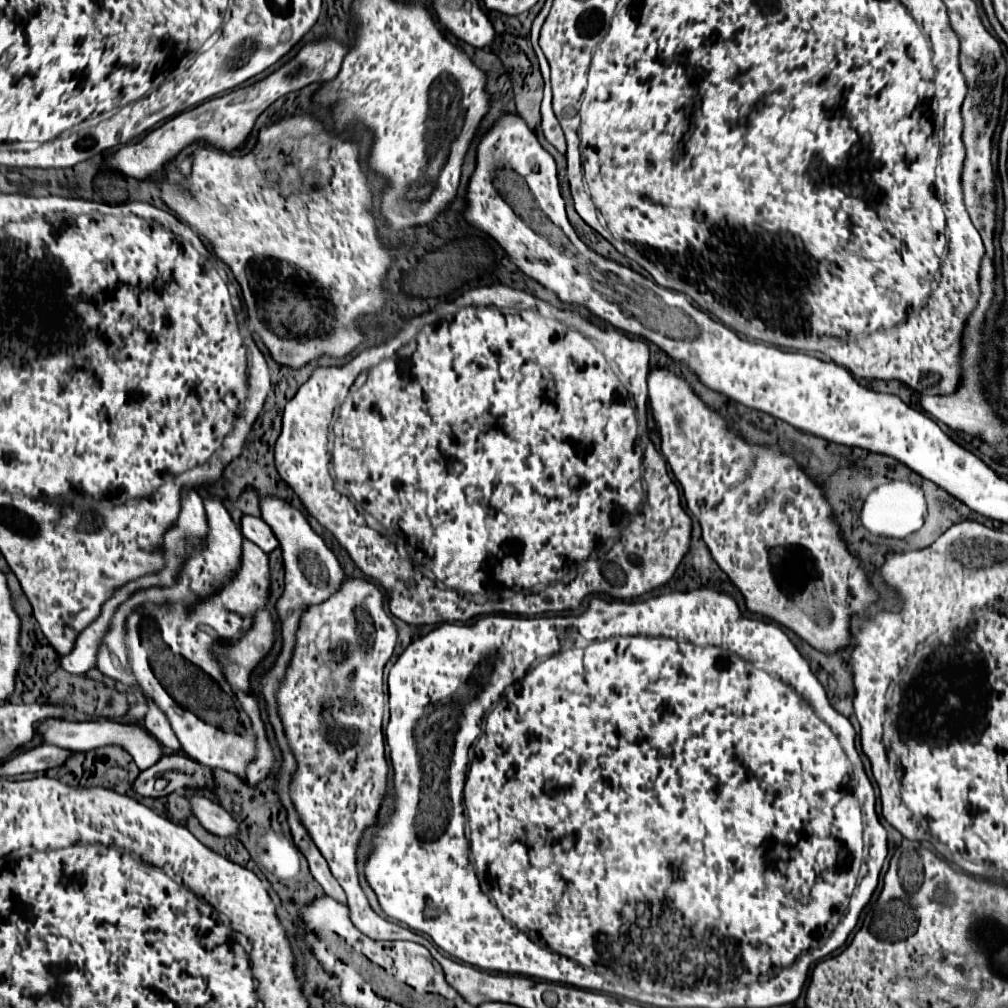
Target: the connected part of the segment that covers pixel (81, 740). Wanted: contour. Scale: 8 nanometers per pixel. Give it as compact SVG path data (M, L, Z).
M51 719L41 725L41 735L47 743L63 747L63 749L75 749L75 751L91 751L103 745L117 745L133 755L137 761L137 767L145 771L147 767L155 765L163 755L163 745L141 725L135 723L115 723L115 721L87 721L87 723L73 723L65 719Z

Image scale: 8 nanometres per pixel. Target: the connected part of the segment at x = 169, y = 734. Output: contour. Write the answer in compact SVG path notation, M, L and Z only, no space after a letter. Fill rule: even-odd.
M143 693L145 699L147 699L147 713L145 713L145 727L169 749L173 751L181 751L181 745L179 745L179 739L175 737L165 713L151 701L151 697L147 697L147 693Z

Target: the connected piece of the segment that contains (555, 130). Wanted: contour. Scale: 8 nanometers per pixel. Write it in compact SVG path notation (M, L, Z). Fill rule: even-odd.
M549 67L549 79L545 75L543 101L541 101L541 129L543 129L543 135L545 139L559 151L559 153L565 153L565 135L559 127L559 121L555 119L553 115L553 109L551 109L551 83L550 83L550 67ZM549 81L549 85L545 83Z

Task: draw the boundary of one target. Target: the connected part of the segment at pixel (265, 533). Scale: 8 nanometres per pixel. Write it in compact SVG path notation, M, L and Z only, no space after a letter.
M245 515L243 521L241 521L241 531L243 531L243 535L245 535L249 541L253 541L253 543L255 543L259 549L263 549L265 553L271 553L271 551L279 545L279 541L277 541L277 537L273 535L271 527L267 527L261 517Z

